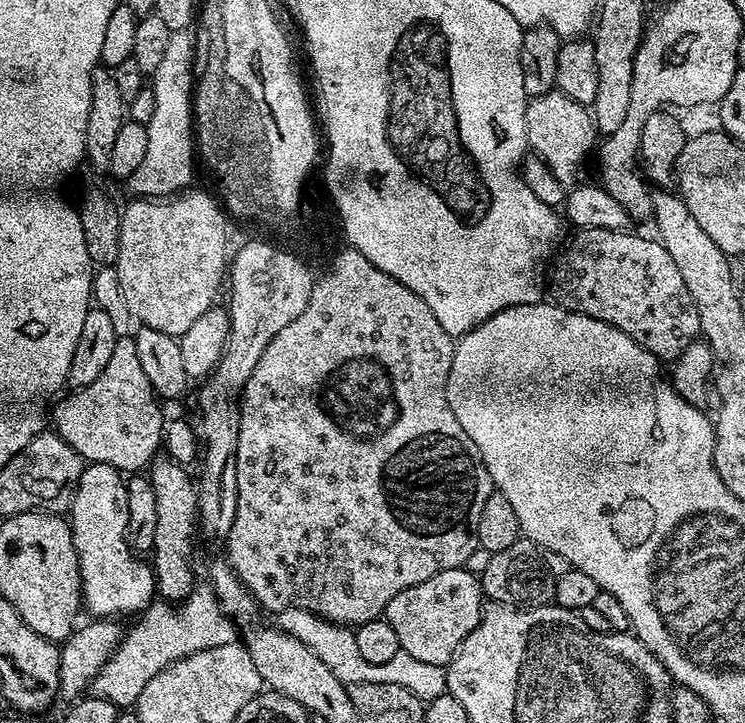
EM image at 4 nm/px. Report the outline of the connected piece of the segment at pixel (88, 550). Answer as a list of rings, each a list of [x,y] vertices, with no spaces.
[[[89,463],[84,469],[82,478],[78,482],[76,492],[72,496],[72,506],[70,509],[70,523],[72,525],[72,541],[76,547],[76,553],[78,554],[78,566],[80,567],[80,594],[82,597],[82,604],[85,609],[88,608],[92,611],[91,615],[96,618],[121,618],[120,616],[128,616],[133,614],[139,614],[153,603],[154,597],[157,595],[156,590],[156,578],[155,575],[147,563],[144,564],[143,559],[137,558],[132,549],[128,547],[128,539],[126,538],[126,518],[128,517],[128,511],[126,510],[126,480],[120,471],[114,466],[109,464],[93,464]]]

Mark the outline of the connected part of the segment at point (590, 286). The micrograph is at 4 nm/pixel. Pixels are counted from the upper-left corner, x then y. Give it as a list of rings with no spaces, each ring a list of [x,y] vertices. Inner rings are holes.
[[[579,229],[575,233],[576,237],[568,245],[563,245],[564,253],[562,248],[555,257],[546,280],[546,292],[556,307],[577,312],[579,316],[598,318],[598,322],[606,322],[622,330],[622,334],[630,334],[630,338],[634,338],[638,346],[650,350],[650,354],[654,354],[657,360],[675,362],[700,332],[698,306],[694,306],[694,298],[690,298],[686,282],[682,282],[682,274],[678,271],[674,258],[666,254],[660,241],[651,235],[639,236],[632,231]]]

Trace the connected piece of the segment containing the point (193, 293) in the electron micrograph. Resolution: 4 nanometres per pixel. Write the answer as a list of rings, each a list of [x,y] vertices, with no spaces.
[[[185,190],[179,194],[173,195],[171,198],[132,198],[129,199],[128,205],[123,205],[120,213],[120,241],[118,242],[118,258],[115,262],[115,270],[118,274],[118,286],[122,286],[122,298],[126,298],[126,310],[129,317],[137,325],[149,328],[150,330],[161,331],[162,334],[170,335],[178,338],[182,334],[186,334],[186,330],[190,330],[190,326],[194,326],[194,322],[198,322],[198,318],[202,318],[202,314],[206,314],[206,310],[210,310],[216,303],[216,295],[220,292],[220,283],[225,283],[226,273],[230,268],[230,248],[228,252],[228,224],[226,212],[218,203],[217,197],[211,196],[208,192],[192,192],[193,190]]]

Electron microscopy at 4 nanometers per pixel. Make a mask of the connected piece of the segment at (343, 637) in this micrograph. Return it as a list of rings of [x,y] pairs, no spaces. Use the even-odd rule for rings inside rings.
[[[287,608],[275,613],[274,624],[280,631],[290,634],[290,638],[298,638],[302,646],[310,646],[310,650],[314,650],[314,654],[318,654],[323,664],[334,673],[334,678],[338,678],[346,686],[362,682],[393,684],[410,690],[410,694],[425,702],[438,698],[448,687],[448,673],[444,668],[430,666],[430,662],[422,662],[405,652],[394,654],[390,662],[377,664],[366,662],[366,658],[362,658],[361,652],[358,651],[356,633],[351,627],[334,624],[331,620],[323,620],[322,617],[316,616],[305,608]]]

